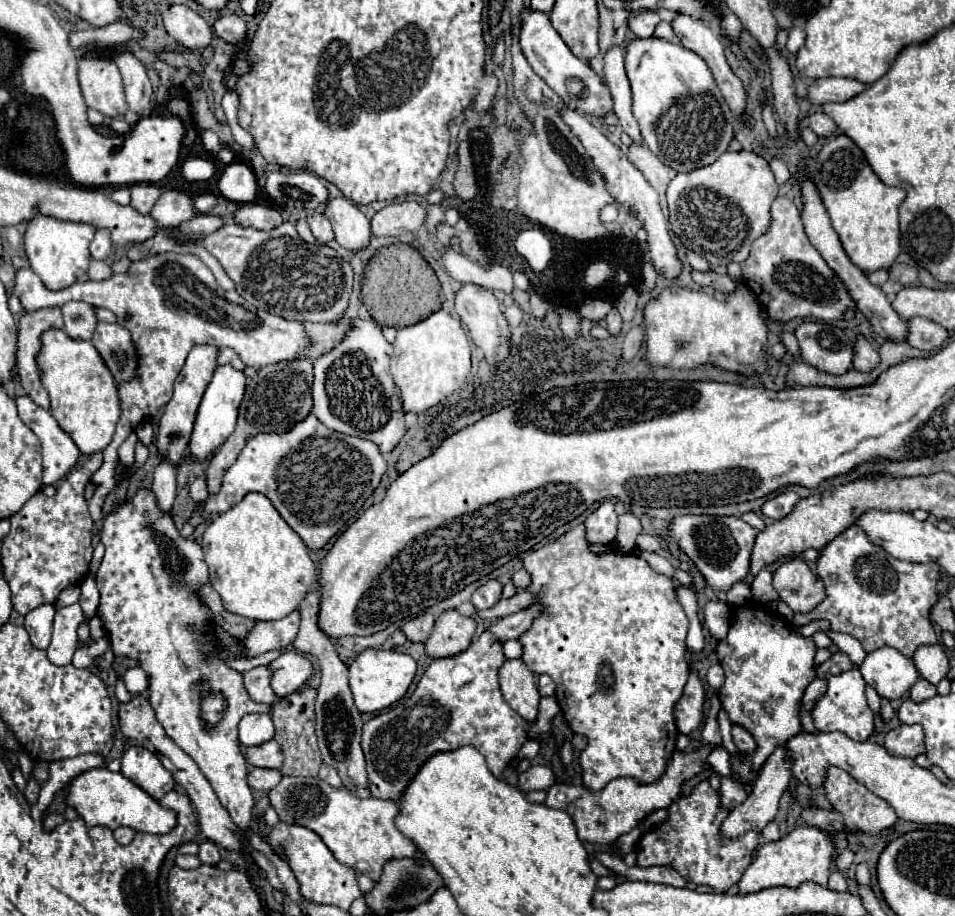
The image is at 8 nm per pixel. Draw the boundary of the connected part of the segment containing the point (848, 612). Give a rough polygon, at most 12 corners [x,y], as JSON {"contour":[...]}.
{"contour":[[851,526],[819,552],[827,620],[865,652],[937,642],[939,564]]}

